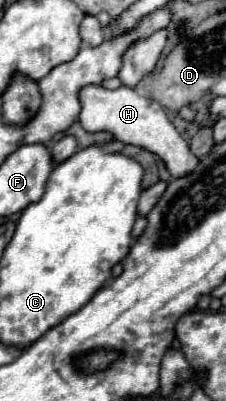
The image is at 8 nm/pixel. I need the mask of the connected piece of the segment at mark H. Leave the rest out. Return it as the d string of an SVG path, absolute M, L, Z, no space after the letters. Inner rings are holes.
M88 85L80 91L80 101L82 101L82 111L80 111L80 125L90 131L108 131L116 141L124 145L136 145L142 147L150 153L156 153L168 167L168 171L174 177L182 177L198 165L198 157L190 153L188 143L180 137L180 133L174 129L170 123L166 111L158 101L150 97L142 97L138 91L130 87L118 87L114 91L98 87L98 85Z

